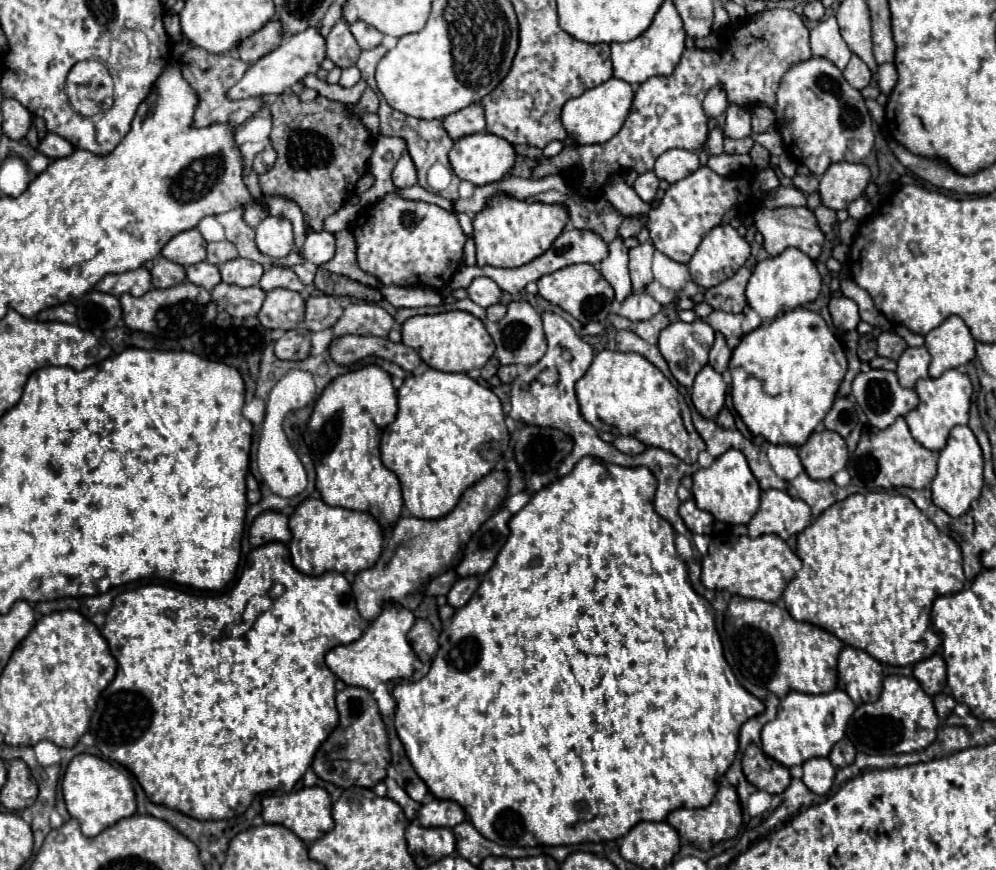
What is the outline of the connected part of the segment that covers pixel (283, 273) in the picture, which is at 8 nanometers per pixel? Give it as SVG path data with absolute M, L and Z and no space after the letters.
M272 266L264 272L262 280L260 280L260 288L264 292L270 292L274 288L288 288L288 290L296 290L302 292L304 284L300 282L300 278L296 276L296 272L292 272L290 268L280 268L280 266Z

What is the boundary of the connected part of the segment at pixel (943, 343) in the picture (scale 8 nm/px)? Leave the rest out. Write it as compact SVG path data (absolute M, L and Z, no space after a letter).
M950 316L940 326L926 334L926 348L932 356L930 376L936 378L950 368L958 368L968 364L974 358L976 340L972 338L968 326L962 318Z

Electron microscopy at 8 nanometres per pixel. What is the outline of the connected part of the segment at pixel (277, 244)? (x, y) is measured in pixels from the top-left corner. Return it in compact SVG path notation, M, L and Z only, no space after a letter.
M266 216L256 226L256 244L262 254L282 258L294 250L294 234L290 220L282 216Z

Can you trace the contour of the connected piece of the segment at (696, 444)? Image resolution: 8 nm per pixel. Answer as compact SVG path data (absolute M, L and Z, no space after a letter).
M612 350L598 352L594 356L588 372L576 382L576 396L578 396L578 404L580 404L580 412L582 412L584 420L590 422L600 432L634 436L642 444L668 450L688 464L694 464L698 454L702 450L706 450L704 440L692 426L690 408L688 408L684 396L656 366L652 366L644 356L640 356L636 352L612 352Z

